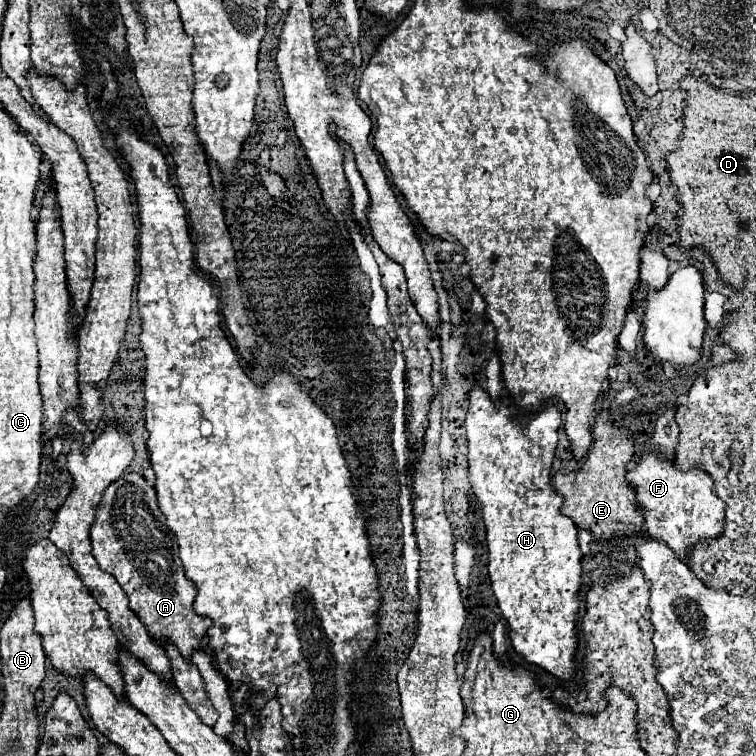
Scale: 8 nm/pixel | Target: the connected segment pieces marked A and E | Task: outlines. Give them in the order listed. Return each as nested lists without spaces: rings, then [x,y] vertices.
[[[126,472],[106,488],[102,502],[96,506],[90,540],[100,568],[114,574],[130,598],[130,608],[144,622],[150,636],[156,642],[170,640],[190,660],[190,652],[200,648],[198,638],[206,634],[212,622],[192,610],[196,586],[184,576],[176,536],[168,530],[166,518],[162,518],[156,504],[156,492],[142,474]]]
[[[608,408],[598,412],[592,434],[594,442],[584,458],[584,464],[574,472],[562,470],[554,474],[554,490],[566,500],[562,512],[568,514],[580,528],[590,530],[596,540],[634,536],[644,524],[644,518],[636,508],[636,492],[624,476],[626,466],[636,452],[634,434],[628,428],[620,428],[612,420],[612,412]]]

